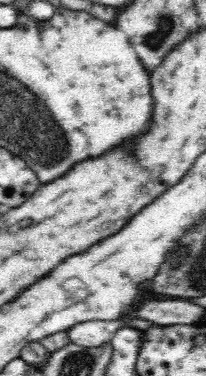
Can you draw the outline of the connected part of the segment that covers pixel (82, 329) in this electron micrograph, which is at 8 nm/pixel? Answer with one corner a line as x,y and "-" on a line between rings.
124,315
123,318
110,320
110,322
106,322
105,320
80,322
71,326
66,333
69,336
70,343
79,344
91,350
94,347
104,344
104,342
111,342
113,336
124,323
130,323
130,326
141,331
150,325
156,325
145,320
129,320

